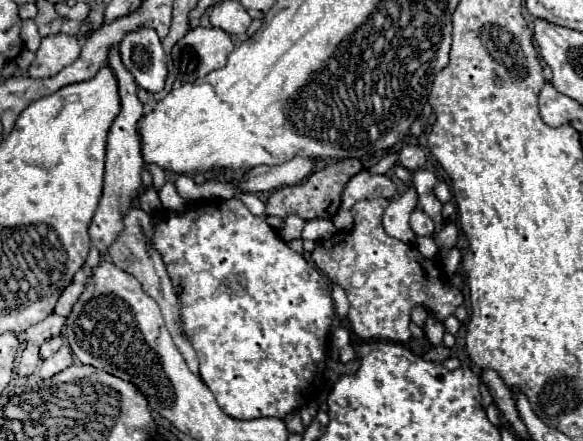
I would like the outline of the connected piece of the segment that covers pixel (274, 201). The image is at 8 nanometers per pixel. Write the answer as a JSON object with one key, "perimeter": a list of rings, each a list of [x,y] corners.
{"perimeter":[[[349,158],[349,160],[341,160],[335,164],[327,164],[321,170],[311,172],[303,184],[295,184],[295,186],[283,186],[279,190],[275,190],[269,196],[265,214],[267,216],[279,216],[279,218],[287,218],[291,214],[303,218],[303,220],[315,220],[315,218],[333,218],[339,208],[341,208],[341,192],[345,188],[345,184],[357,174],[361,172],[363,166],[357,158]]]}

